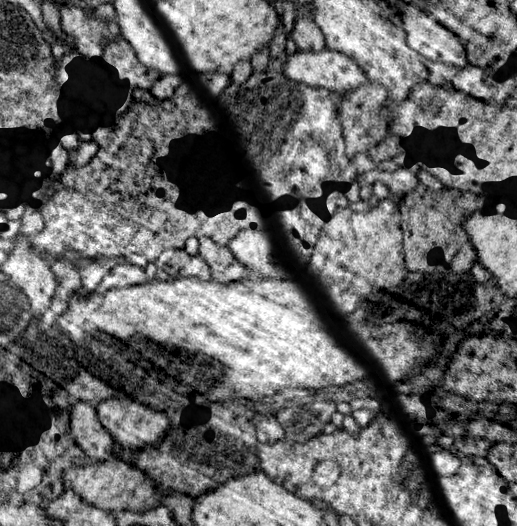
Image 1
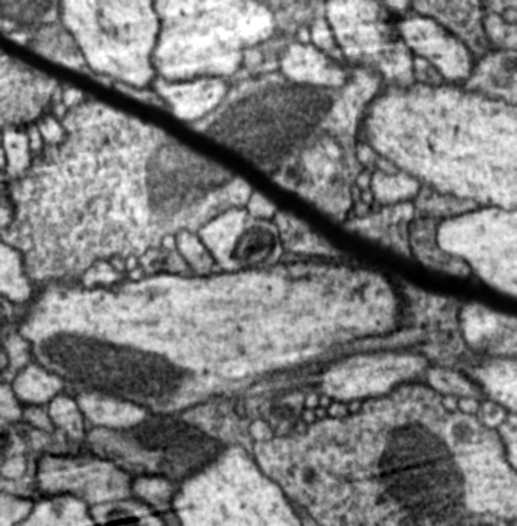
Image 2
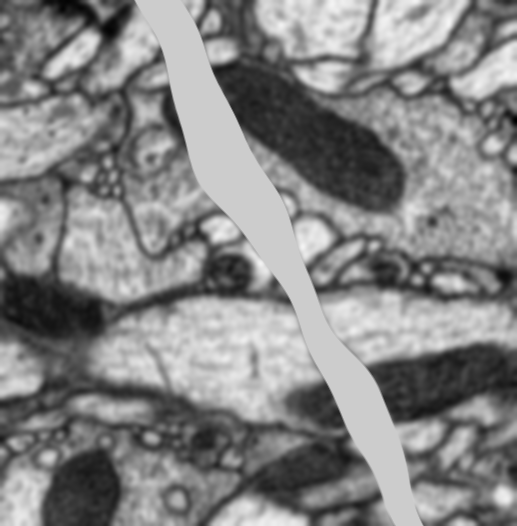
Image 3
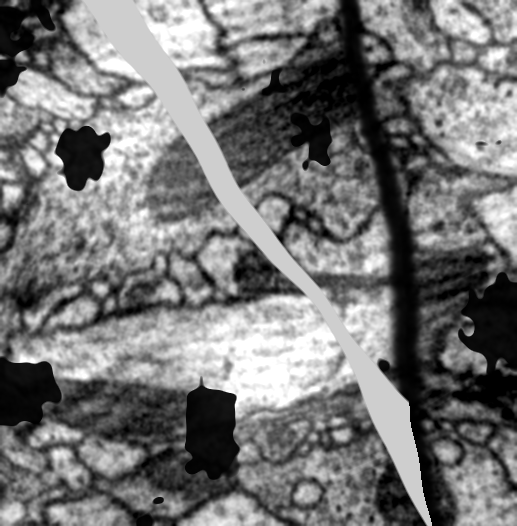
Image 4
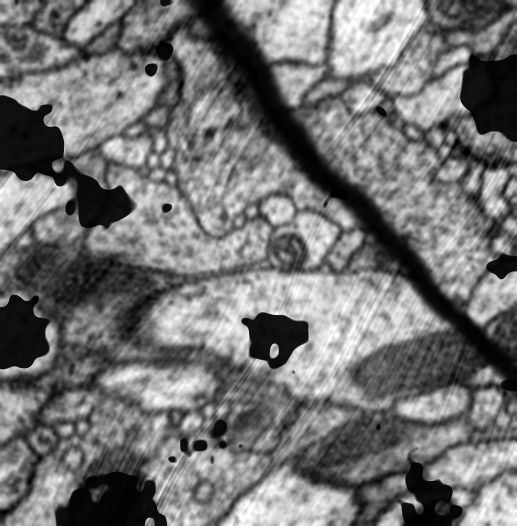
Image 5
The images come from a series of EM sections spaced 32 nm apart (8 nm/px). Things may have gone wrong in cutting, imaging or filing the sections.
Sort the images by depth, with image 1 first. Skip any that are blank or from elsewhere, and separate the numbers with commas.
1, 4, 3, 5, 2

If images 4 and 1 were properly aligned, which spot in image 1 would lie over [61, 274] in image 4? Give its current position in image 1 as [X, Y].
[103, 247]

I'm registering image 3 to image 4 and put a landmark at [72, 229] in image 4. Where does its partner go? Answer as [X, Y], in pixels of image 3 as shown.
[474, 218]

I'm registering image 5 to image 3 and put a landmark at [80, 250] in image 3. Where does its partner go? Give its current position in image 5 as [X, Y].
[124, 227]

